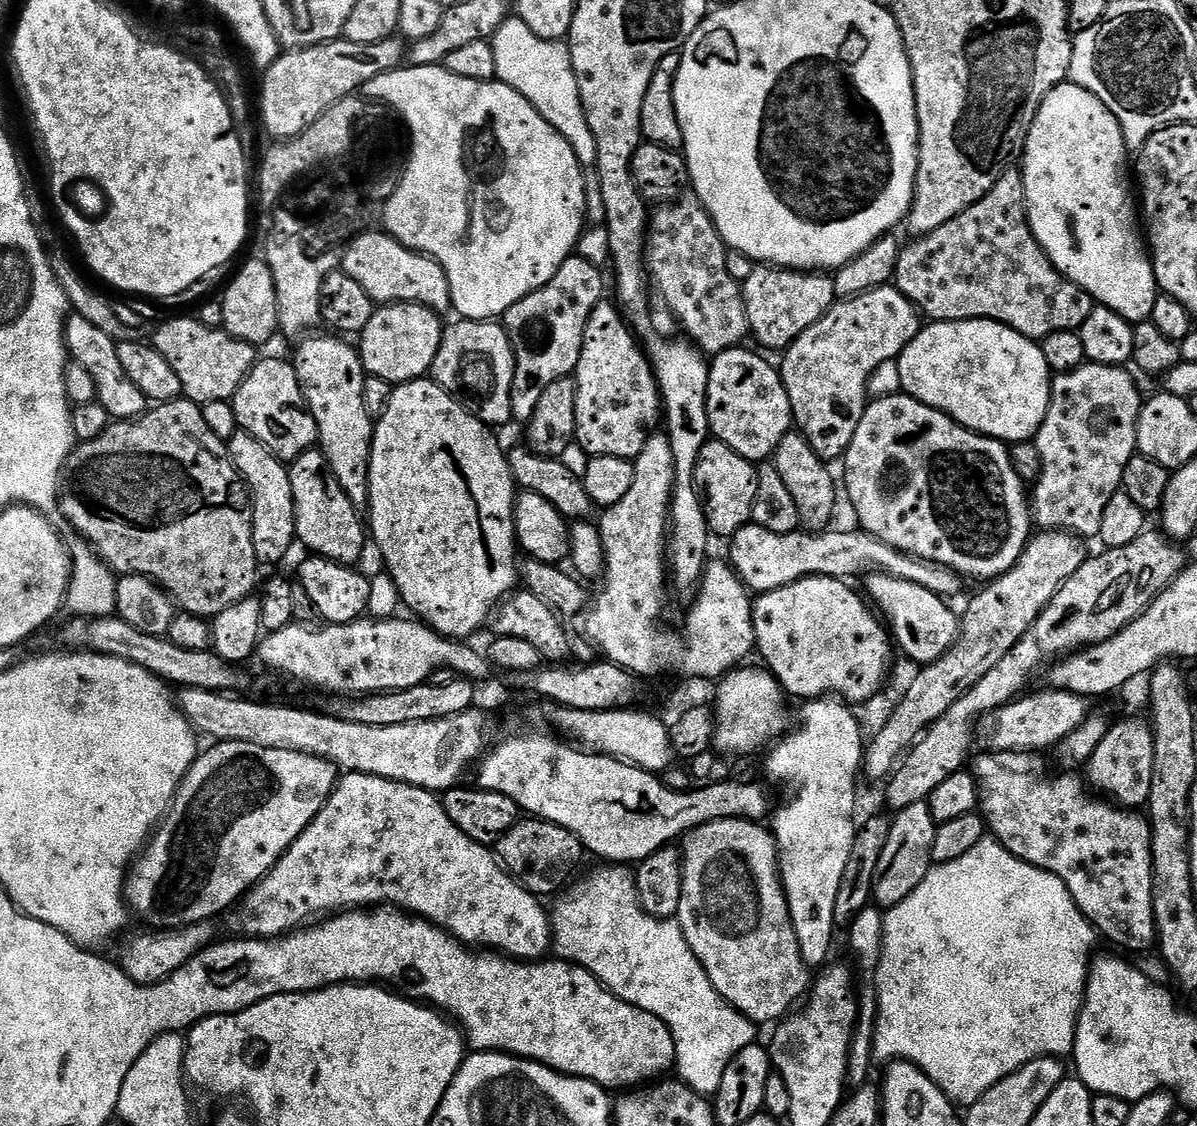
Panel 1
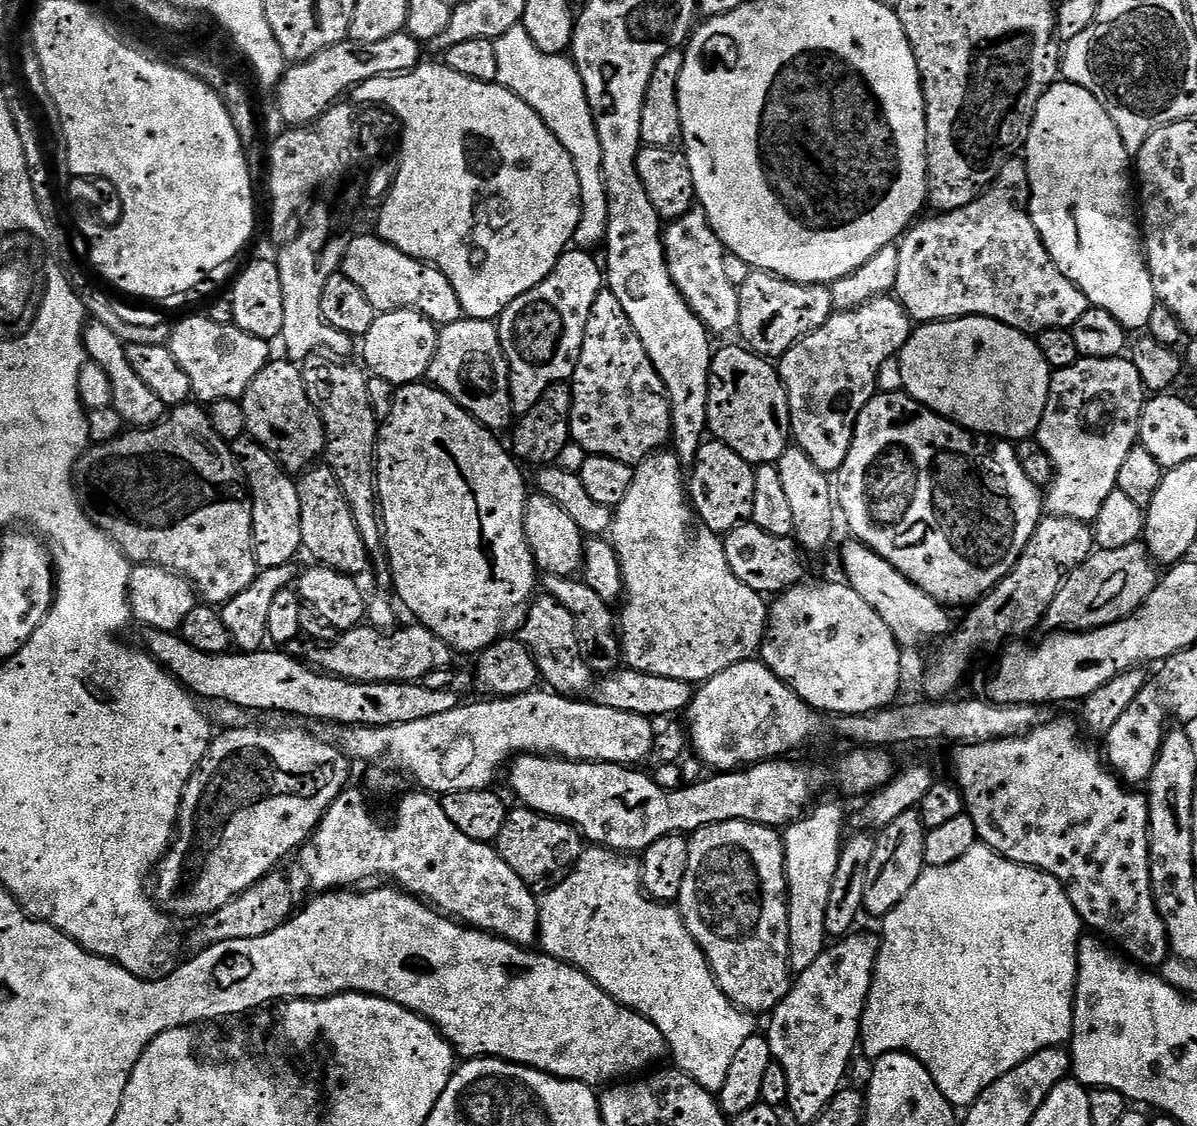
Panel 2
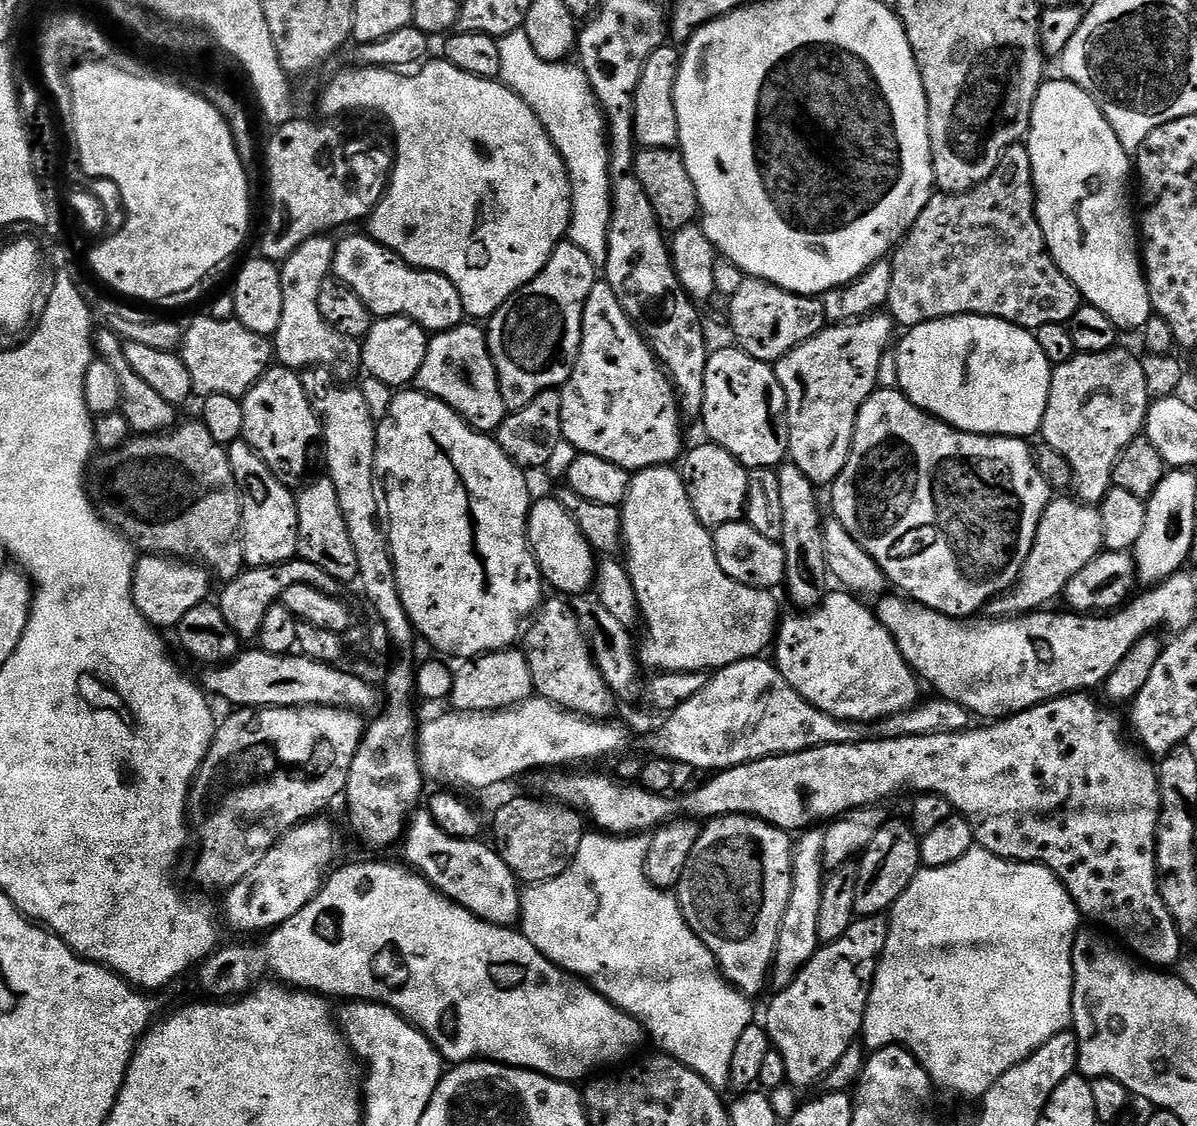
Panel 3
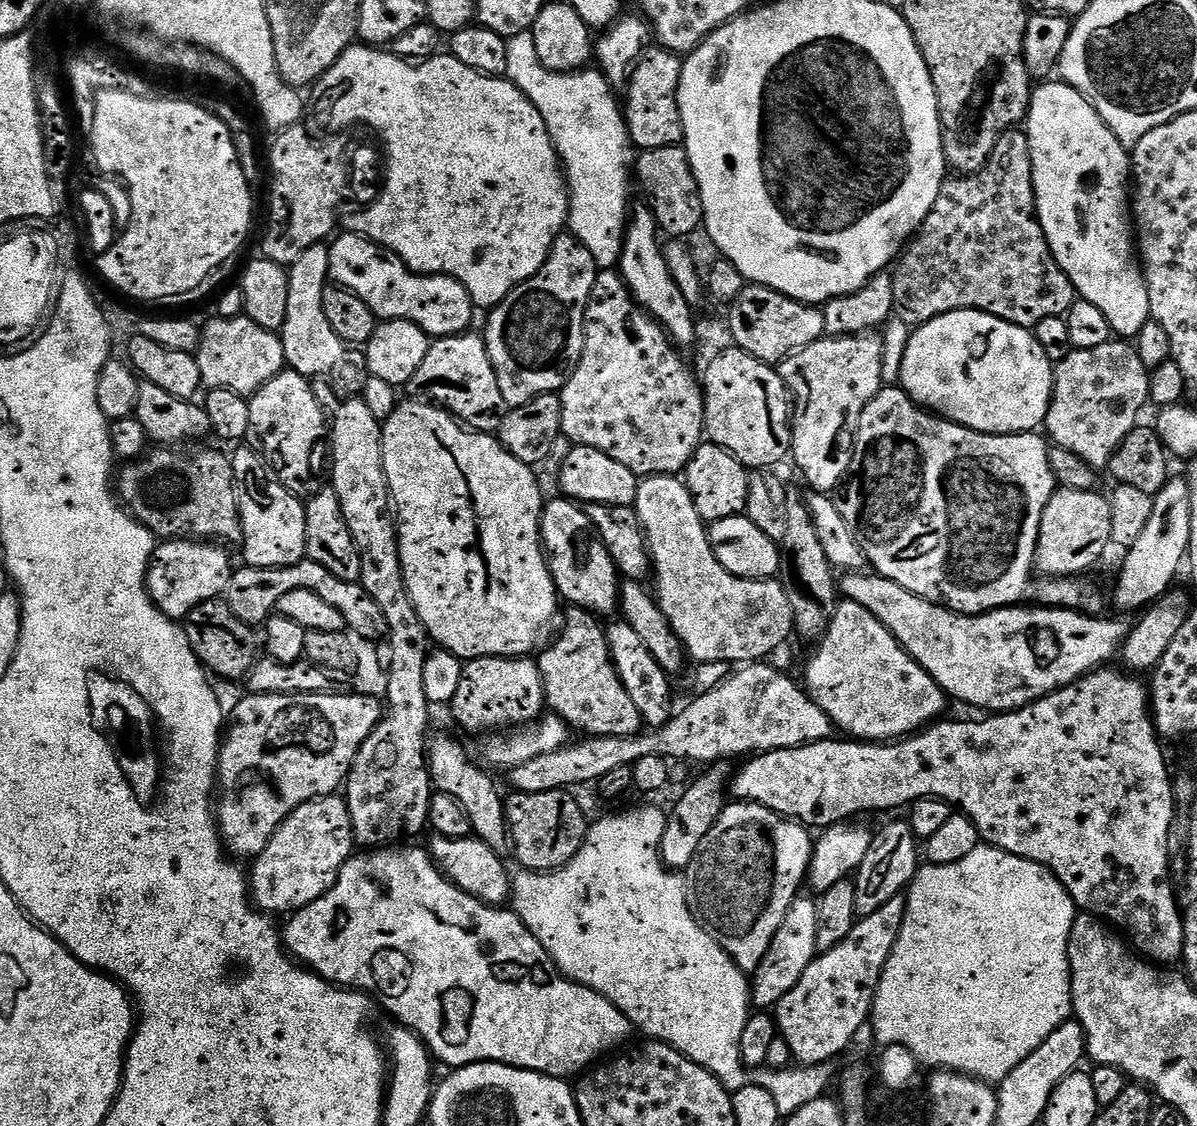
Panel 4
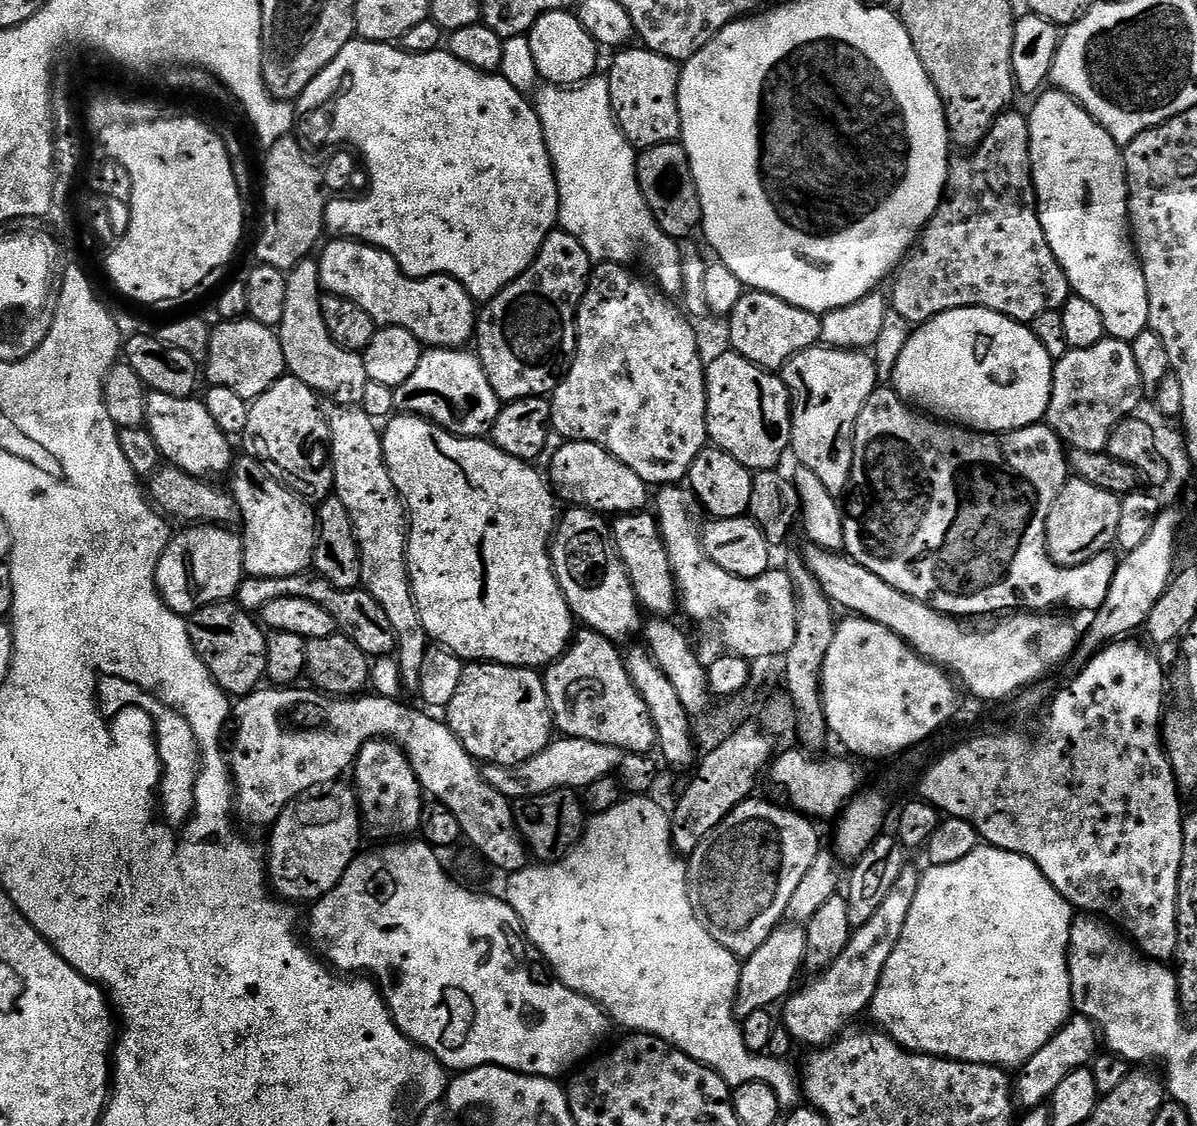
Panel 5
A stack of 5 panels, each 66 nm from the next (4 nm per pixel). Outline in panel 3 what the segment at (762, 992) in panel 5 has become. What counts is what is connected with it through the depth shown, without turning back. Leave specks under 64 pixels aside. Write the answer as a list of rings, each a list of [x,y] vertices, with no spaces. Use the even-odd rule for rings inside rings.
[[[808,830],[794,844],[790,902],[782,918],[782,930],[776,947],[776,958],[772,961],[770,977],[771,987],[776,990],[785,988],[796,977],[796,973],[803,970],[806,962],[810,962],[816,949],[821,947],[818,938],[818,906],[822,906],[822,890],[826,879],[824,855],[822,854],[823,842],[823,831]]]

